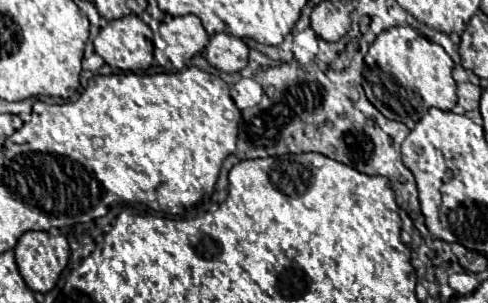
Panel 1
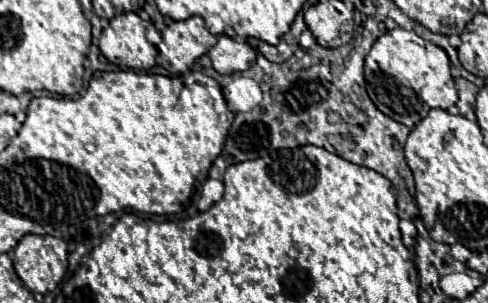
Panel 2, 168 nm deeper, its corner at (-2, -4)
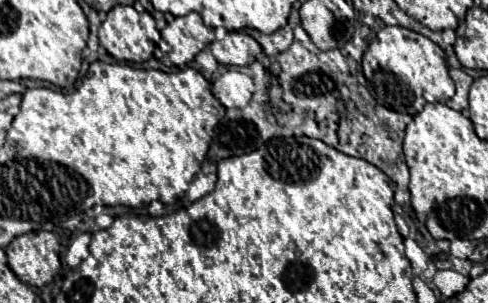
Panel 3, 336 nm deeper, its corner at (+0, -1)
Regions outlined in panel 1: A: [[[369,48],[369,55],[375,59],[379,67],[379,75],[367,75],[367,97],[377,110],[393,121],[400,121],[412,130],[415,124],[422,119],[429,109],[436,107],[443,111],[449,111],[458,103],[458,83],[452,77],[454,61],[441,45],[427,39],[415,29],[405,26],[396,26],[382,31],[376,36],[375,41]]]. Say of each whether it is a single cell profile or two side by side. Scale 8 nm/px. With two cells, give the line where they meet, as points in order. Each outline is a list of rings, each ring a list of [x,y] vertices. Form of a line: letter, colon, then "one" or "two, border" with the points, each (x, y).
A: one

